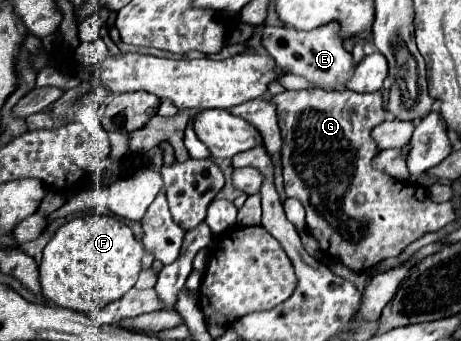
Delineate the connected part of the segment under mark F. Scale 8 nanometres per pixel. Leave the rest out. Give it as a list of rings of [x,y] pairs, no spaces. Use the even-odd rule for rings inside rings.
[[[79,216],[63,224],[43,250],[39,266],[41,292],[55,306],[81,314],[101,310],[135,286],[141,272],[143,244],[115,216]]]

